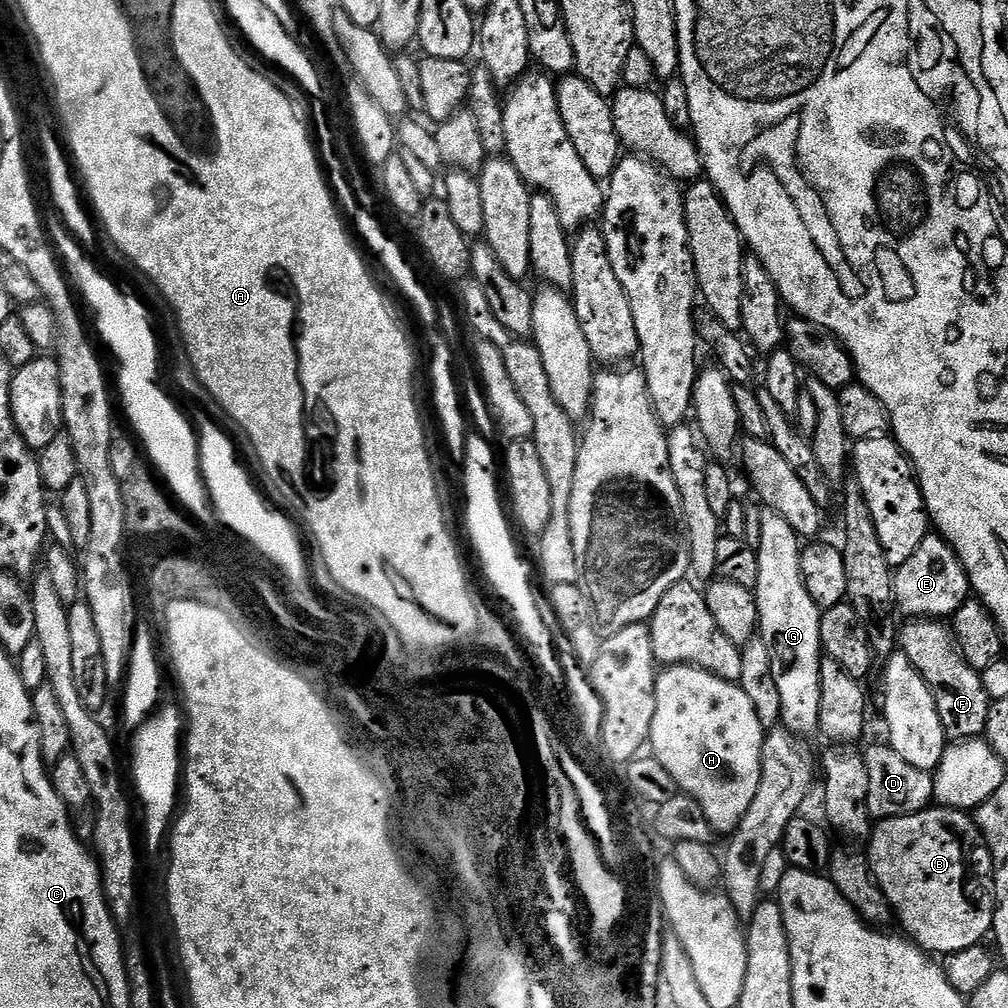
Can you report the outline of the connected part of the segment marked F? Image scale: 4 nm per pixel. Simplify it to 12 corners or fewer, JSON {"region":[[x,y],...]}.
{"region":[[936,618],[898,628],[949,741],[983,737],[989,698]]}

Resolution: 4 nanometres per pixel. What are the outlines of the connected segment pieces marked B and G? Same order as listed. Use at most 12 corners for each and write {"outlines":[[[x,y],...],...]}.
{"outlines":[[[967,811],[879,821],[872,877],[903,935],[940,958],[984,944]],[[761,511],[758,636],[780,724],[816,736],[820,617],[801,537]]]}

